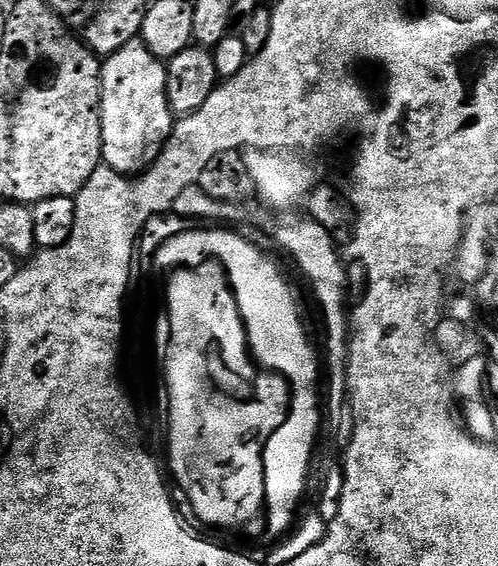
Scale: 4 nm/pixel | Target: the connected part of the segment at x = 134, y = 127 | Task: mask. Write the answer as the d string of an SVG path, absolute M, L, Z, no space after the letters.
M140 39L127 42L115 54L104 57L101 65L101 159L104 167L134 177L145 171L165 151L165 143L173 133L175 113L169 108L167 98L167 64Z

